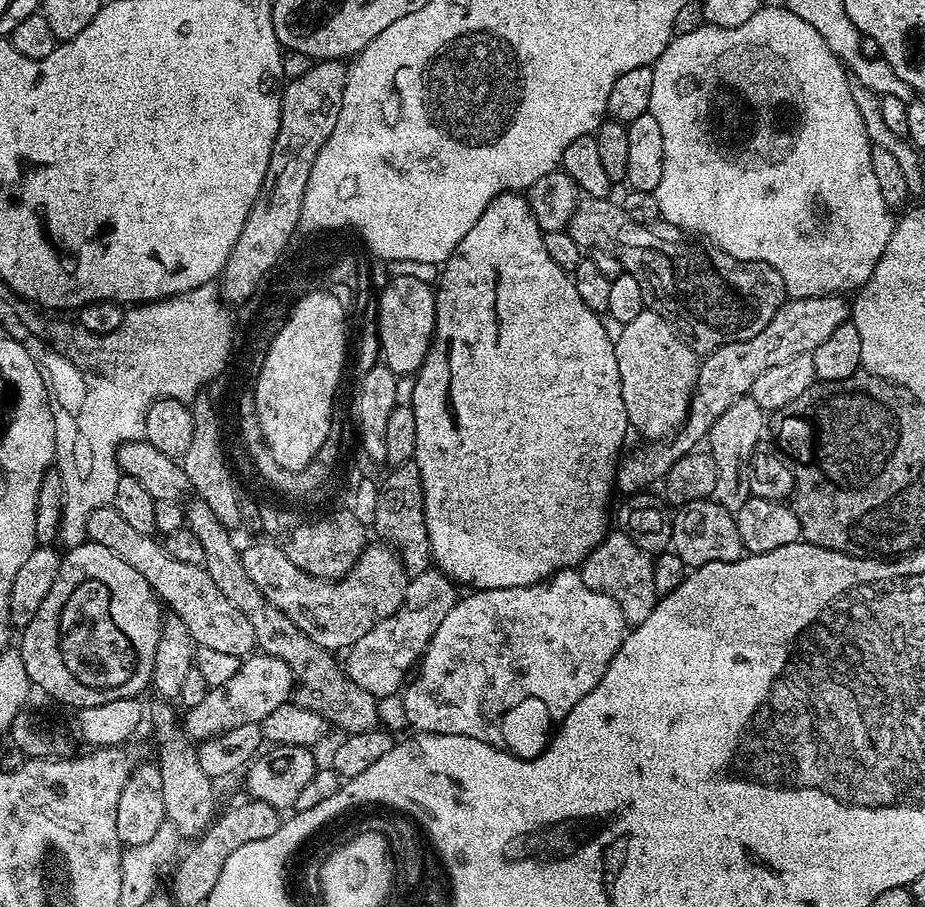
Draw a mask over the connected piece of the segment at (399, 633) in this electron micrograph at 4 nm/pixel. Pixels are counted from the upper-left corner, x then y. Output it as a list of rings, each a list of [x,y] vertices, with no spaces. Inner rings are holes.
[[[429,570],[411,577],[406,586],[406,594],[402,598],[400,609],[394,614],[390,614],[390,618],[382,618],[382,622],[378,622],[378,626],[374,626],[374,630],[362,634],[362,638],[358,638],[358,642],[354,642],[351,648],[347,649],[348,664],[346,660],[346,671],[348,677],[358,686],[362,686],[362,690],[366,690],[371,696],[379,698],[381,696],[397,695],[405,687],[410,673],[417,667],[418,661],[423,657],[429,642],[438,630],[438,626],[442,626],[446,614],[450,614],[450,610],[454,610],[457,599],[457,585],[453,584],[439,570]]]

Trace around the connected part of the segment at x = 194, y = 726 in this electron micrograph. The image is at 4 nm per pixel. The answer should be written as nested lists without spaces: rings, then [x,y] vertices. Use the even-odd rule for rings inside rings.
[[[263,654],[249,655],[241,663],[238,674],[234,674],[234,678],[230,678],[230,682],[222,682],[222,686],[209,688],[206,698],[202,698],[202,702],[198,702],[198,706],[187,709],[186,715],[188,717],[185,720],[183,717],[182,720],[183,731],[193,741],[203,742],[212,736],[220,736],[223,732],[234,730],[238,726],[259,724],[261,720],[266,718],[266,714],[270,714],[270,710],[278,710],[278,706],[289,703],[293,687],[292,671],[288,664],[273,656]]]

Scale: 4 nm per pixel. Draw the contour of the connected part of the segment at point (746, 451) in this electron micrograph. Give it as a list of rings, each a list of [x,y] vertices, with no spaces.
[[[751,395],[740,396],[730,406],[726,406],[726,410],[722,410],[722,414],[708,430],[706,448],[714,458],[714,466],[718,466],[718,482],[714,482],[714,499],[730,513],[735,514],[742,510],[742,506],[748,501],[748,464],[752,461],[752,455],[761,447],[764,420],[766,414],[762,406],[758,406],[758,402],[754,402]]]

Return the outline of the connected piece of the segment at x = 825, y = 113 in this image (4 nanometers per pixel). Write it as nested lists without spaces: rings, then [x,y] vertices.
[[[762,6],[753,16],[746,18],[746,22],[742,22],[742,26],[734,26],[733,28],[719,28],[707,22],[701,23],[701,25],[701,28],[692,28],[689,32],[682,33],[683,31],[681,31],[679,34],[673,35],[672,41],[666,46],[666,50],[662,50],[662,54],[658,57],[656,63],[651,65],[651,70],[654,74],[654,87],[650,89],[648,113],[658,121],[658,126],[662,129],[662,154],[664,155],[662,158],[662,182],[658,182],[655,191],[658,198],[660,220],[663,223],[674,225],[675,228],[683,228],[685,232],[695,234],[697,237],[711,242],[715,247],[721,248],[723,252],[730,254],[734,258],[749,260],[750,262],[762,262],[763,264],[774,266],[774,270],[778,270],[778,274],[782,274],[789,297],[801,300],[811,296],[848,294],[848,291],[851,293],[853,290],[863,288],[864,283],[870,278],[870,274],[874,274],[874,266],[878,266],[878,258],[882,258],[882,250],[886,250],[886,242],[890,242],[894,212],[893,209],[886,206],[886,201],[882,199],[882,190],[878,190],[878,181],[872,165],[873,144],[868,139],[866,124],[862,120],[862,115],[858,112],[858,106],[854,104],[854,97],[851,93],[853,81],[848,75],[848,69],[832,53],[830,46],[826,46],[826,38],[822,38],[822,34],[818,34],[818,30],[814,30],[814,26],[810,26],[810,22],[805,22],[804,19],[798,18],[798,14],[794,14],[787,6],[780,6],[780,8]]]

